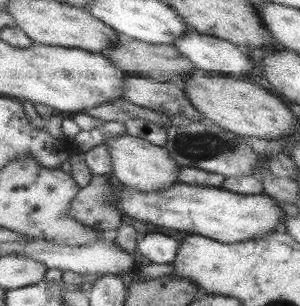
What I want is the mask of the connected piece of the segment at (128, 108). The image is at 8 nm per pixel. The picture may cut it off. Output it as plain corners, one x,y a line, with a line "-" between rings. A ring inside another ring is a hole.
123,98
115,99
106,104
99,104
96,108
89,108
84,113
95,116
103,121
125,121
127,119
141,118
149,122
157,123
157,125
165,128
171,126
169,118
164,114
136,106
128,101

